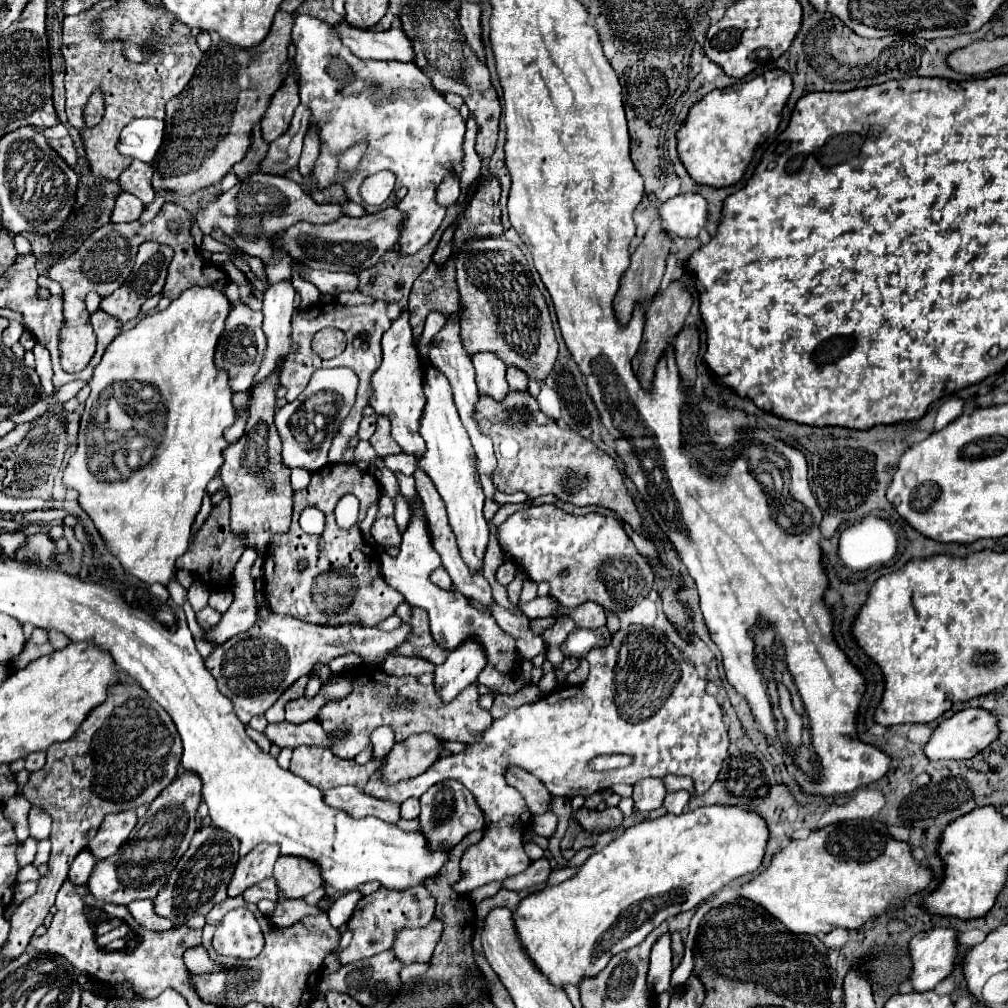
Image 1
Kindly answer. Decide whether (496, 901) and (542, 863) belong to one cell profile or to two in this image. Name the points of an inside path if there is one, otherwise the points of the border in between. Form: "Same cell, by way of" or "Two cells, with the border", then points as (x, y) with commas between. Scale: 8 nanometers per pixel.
Two cells, with the border (502, 887), (505, 890), (512, 890), (513, 892), (518, 893), (521, 893), (522, 891), (528, 889), (532, 891)

